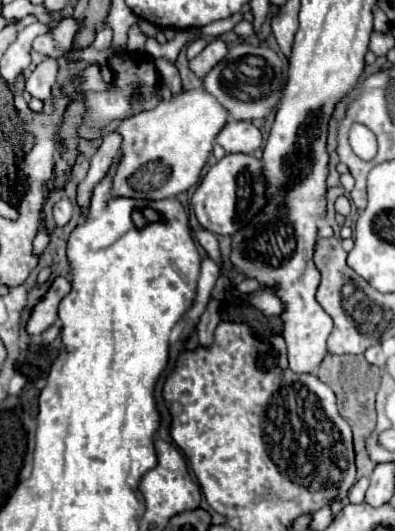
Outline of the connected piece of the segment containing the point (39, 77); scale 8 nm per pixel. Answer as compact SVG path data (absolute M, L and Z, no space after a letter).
M46 57L28 77L26 81L26 91L36 97L36 99L48 99L50 97L50 89L56 81L60 69L60 59L58 57Z

